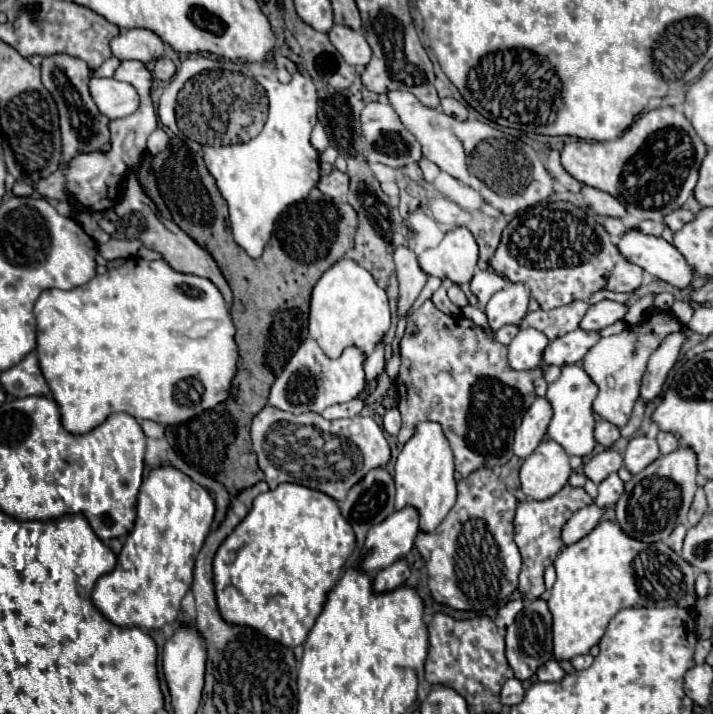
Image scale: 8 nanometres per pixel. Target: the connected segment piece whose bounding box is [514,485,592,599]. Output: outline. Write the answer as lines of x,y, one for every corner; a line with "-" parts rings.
564,485
556,495
544,501
528,499
518,505
516,519
514,519
514,543
518,545
522,553
522,571
520,571
520,591
524,593
524,599
538,599
544,593
544,569
556,559
560,549
564,547
560,539
562,525
582,507
592,505
592,497
582,487

